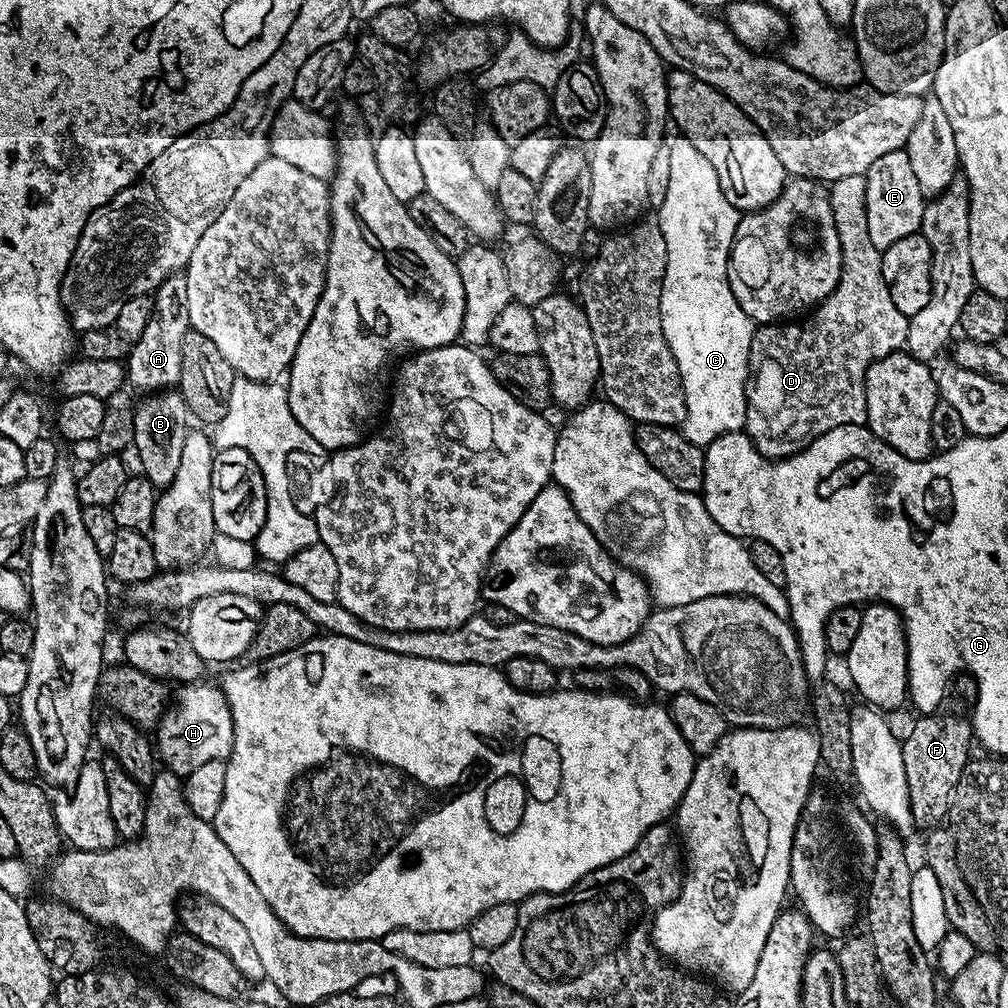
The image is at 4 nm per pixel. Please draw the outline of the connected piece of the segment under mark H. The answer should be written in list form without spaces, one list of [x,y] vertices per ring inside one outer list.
[[[185,683],[177,696],[175,693],[174,703],[165,707],[154,729],[154,744],[163,767],[181,778],[206,762],[227,761],[234,746],[234,718],[224,692],[215,683],[204,683]]]

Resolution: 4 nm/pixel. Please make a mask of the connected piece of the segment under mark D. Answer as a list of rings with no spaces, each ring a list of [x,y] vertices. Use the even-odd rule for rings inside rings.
[[[851,176],[850,178],[838,178],[831,181],[828,188],[828,201],[838,230],[838,246],[842,250],[840,277],[834,286],[834,290],[821,304],[817,304],[815,308],[811,309],[807,318],[801,319],[799,322],[765,324],[757,327],[752,334],[752,349],[748,359],[750,365],[748,413],[744,419],[743,431],[748,433],[752,445],[771,461],[785,460],[788,456],[798,454],[810,442],[814,442],[819,436],[826,434],[826,430],[834,430],[838,426],[846,426],[847,424],[864,424],[868,418],[866,414],[866,390],[864,389],[866,370],[870,370],[870,366],[875,360],[886,358],[892,352],[901,351],[908,342],[909,317],[904,316],[902,310],[898,310],[898,306],[894,306],[894,302],[890,298],[890,290],[886,286],[886,278],[882,274],[882,253],[876,249],[874,242],[870,242],[870,230],[866,226],[866,182],[864,176]]]

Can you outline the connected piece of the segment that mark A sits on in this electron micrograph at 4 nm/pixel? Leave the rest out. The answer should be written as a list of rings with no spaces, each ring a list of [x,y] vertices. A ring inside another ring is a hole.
[[[183,274],[168,276],[152,296],[152,313],[142,338],[129,347],[126,357],[127,387],[137,388],[140,394],[155,394],[179,385],[182,374],[182,346],[189,339],[190,325],[186,310],[186,278]]]

